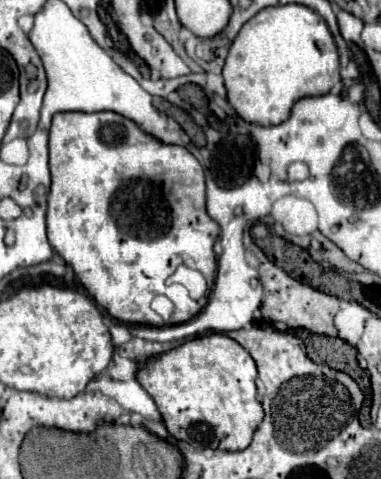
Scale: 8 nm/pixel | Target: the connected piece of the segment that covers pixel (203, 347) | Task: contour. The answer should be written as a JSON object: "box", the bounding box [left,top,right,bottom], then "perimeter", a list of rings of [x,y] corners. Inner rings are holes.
{"box":[136,334,264,450],"perimeter":[[[206,334],[144,362],[136,380],[154,398],[166,430],[194,448],[244,450],[264,410],[256,400],[256,364],[252,356],[226,334]]]}

